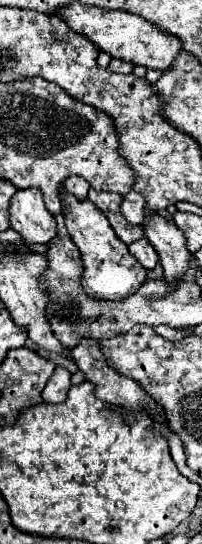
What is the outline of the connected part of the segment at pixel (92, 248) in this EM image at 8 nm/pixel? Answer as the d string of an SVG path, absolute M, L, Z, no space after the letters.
M60 192L60 200L62 200L62 214L64 214L66 230L82 254L84 292L94 298L100 298L100 300L122 300L122 298L134 294L146 280L148 270L142 268L134 260L134 256L130 256L128 246L122 240L118 240L108 218L88 198L80 200L72 194Z

